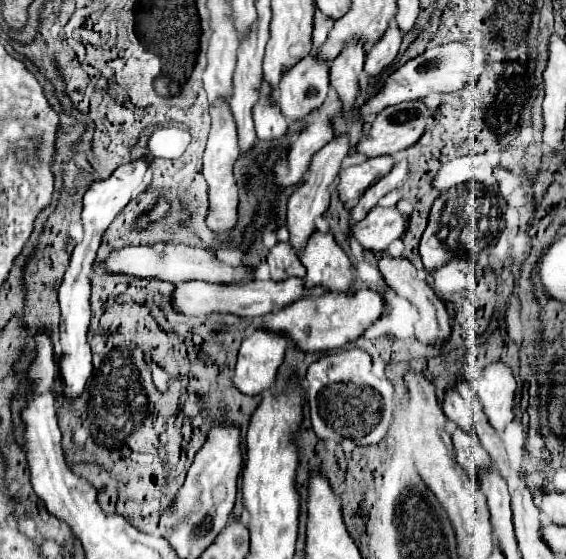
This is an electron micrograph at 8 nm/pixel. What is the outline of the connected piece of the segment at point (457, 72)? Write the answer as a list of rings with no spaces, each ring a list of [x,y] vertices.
[[[454,41],[454,43],[444,43],[438,47],[426,49],[422,55],[410,59],[406,65],[402,65],[398,71],[394,71],[384,87],[362,105],[362,117],[374,117],[382,109],[390,105],[398,105],[402,101],[414,101],[414,99],[424,99],[430,93],[454,93],[460,91],[466,85],[466,77],[470,77],[470,45],[468,41]]]

